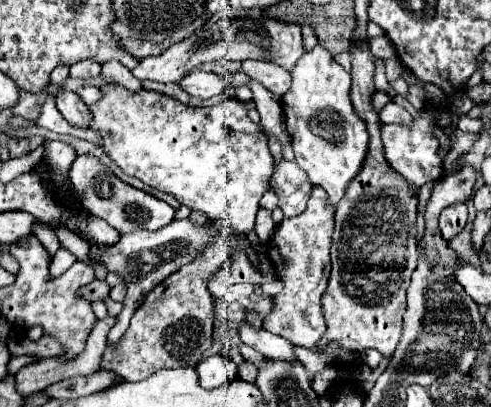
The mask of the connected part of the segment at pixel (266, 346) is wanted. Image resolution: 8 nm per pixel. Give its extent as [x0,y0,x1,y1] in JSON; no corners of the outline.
[239,323,297,363]

